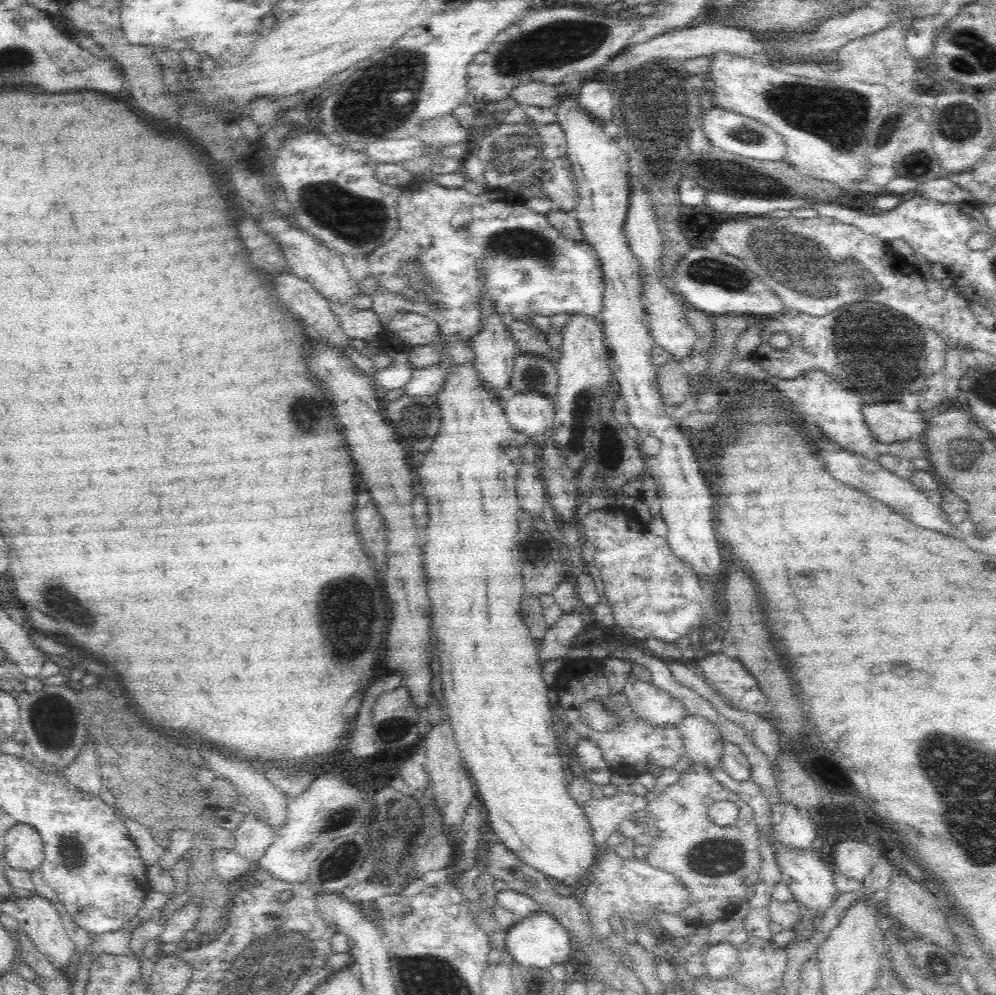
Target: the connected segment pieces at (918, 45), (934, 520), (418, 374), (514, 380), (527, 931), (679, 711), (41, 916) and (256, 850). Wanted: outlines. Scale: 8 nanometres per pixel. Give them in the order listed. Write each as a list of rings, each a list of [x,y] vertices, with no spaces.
[[[943,13],[933,17],[914,19],[912,28],[907,31],[905,45],[910,56],[913,56],[921,65],[927,65],[938,32],[948,25],[949,18]]]
[[[844,448],[839,451],[820,450],[820,458],[824,460],[826,468],[830,470],[830,474],[836,480],[844,484],[850,484],[850,487],[858,488],[867,496],[872,496],[874,500],[879,500],[884,505],[890,506],[894,512],[900,512],[902,516],[906,516],[916,526],[938,530],[938,532],[946,532],[946,530],[957,532],[957,525],[949,520],[940,504],[931,503],[929,497],[920,492],[910,480],[904,480],[897,474],[886,470],[878,464],[877,460],[866,459]]]
[[[440,365],[414,369],[410,382],[404,386],[404,394],[418,398],[419,396],[433,396],[440,392],[444,380],[448,376],[448,367]]]
[[[517,352],[509,385],[515,392],[538,391],[544,393],[552,399],[555,406],[558,381],[556,362],[534,353]]]
[[[541,909],[526,918],[522,918],[507,931],[505,949],[511,963],[521,964],[526,968],[549,969],[553,964],[560,964],[571,955],[569,932],[549,912]]]
[[[629,669],[621,690],[626,695],[633,714],[650,724],[653,729],[664,730],[670,726],[678,726],[684,718],[690,716],[680,701],[673,699],[668,692],[653,683],[635,679]]]
[[[32,895],[21,900],[12,902],[18,910],[11,916],[18,921],[19,927],[26,932],[28,938],[36,945],[46,958],[59,971],[69,963],[71,956],[76,953],[74,943],[68,937],[68,929],[64,928],[57,907],[54,907],[54,902],[49,901],[41,895]]]
[[[248,813],[233,831],[233,839],[233,851],[256,866],[266,849],[275,841],[275,832],[254,813]]]

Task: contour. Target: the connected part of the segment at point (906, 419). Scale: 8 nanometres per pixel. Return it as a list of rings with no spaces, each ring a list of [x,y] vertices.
[[[901,401],[887,402],[882,404],[864,405],[862,414],[864,420],[870,429],[870,432],[875,436],[875,440],[884,444],[892,444],[902,442],[912,438],[913,440],[922,439],[926,423],[918,411],[905,410]]]

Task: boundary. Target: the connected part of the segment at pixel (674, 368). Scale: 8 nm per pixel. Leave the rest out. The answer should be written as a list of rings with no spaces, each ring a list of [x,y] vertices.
[[[678,360],[664,362],[657,367],[657,385],[664,404],[680,405],[690,393],[688,365]]]

